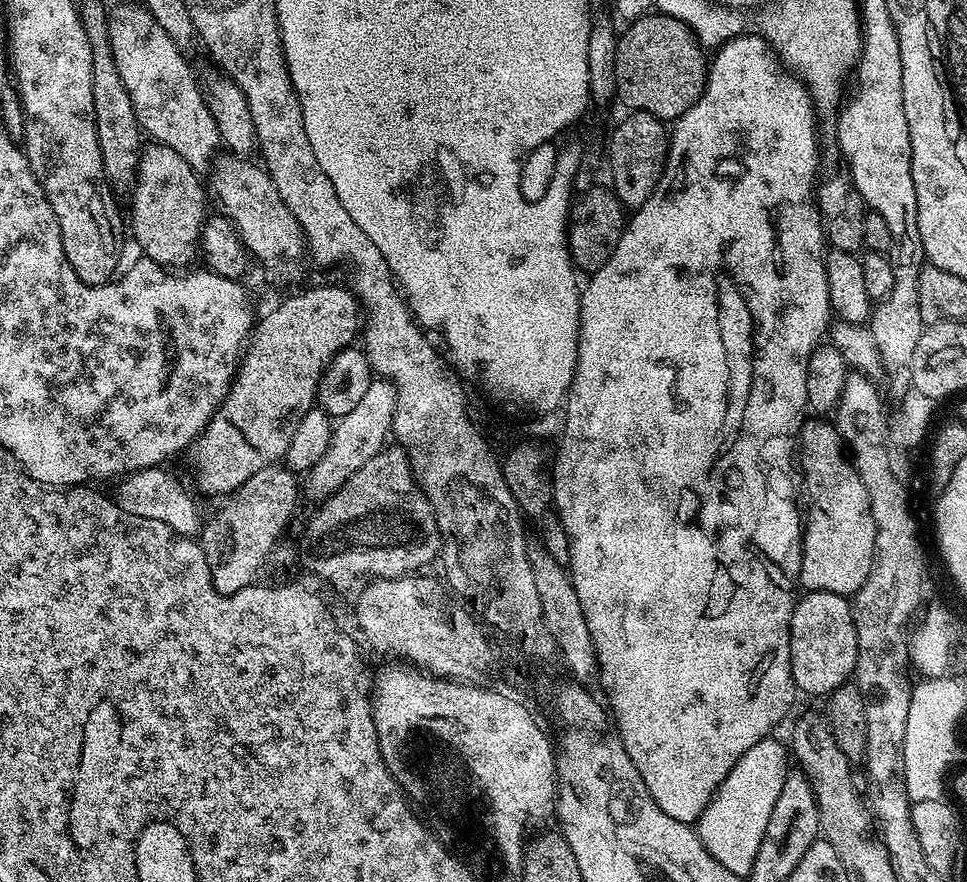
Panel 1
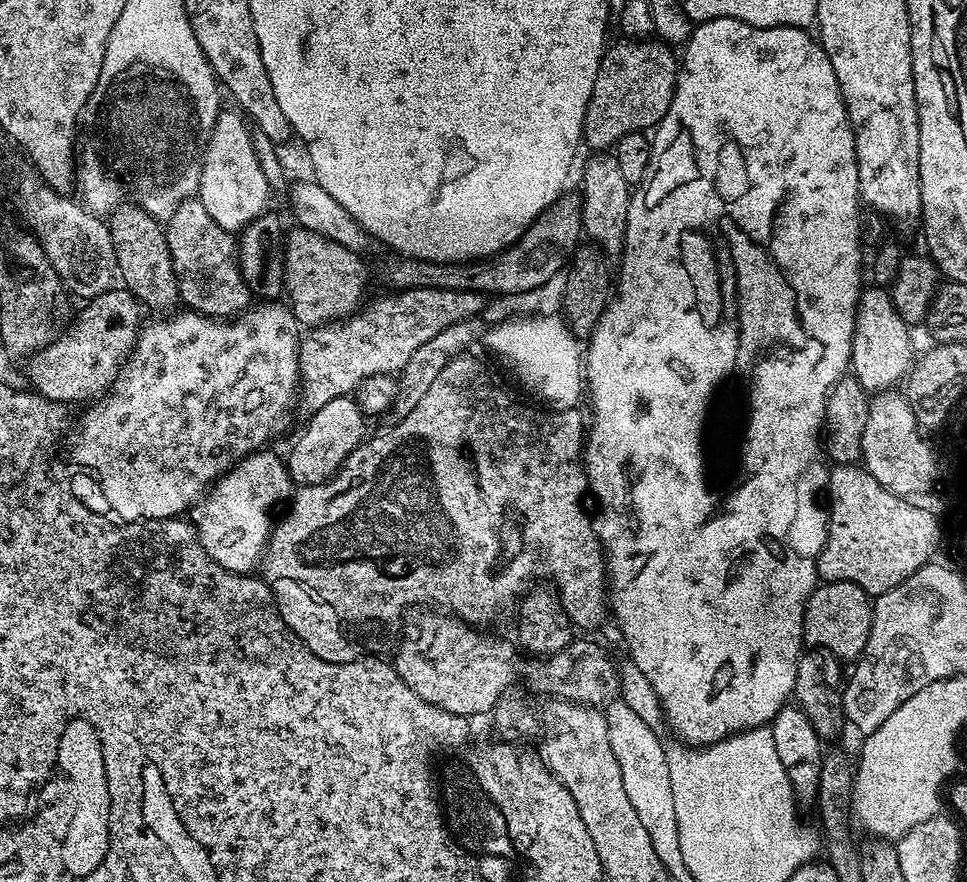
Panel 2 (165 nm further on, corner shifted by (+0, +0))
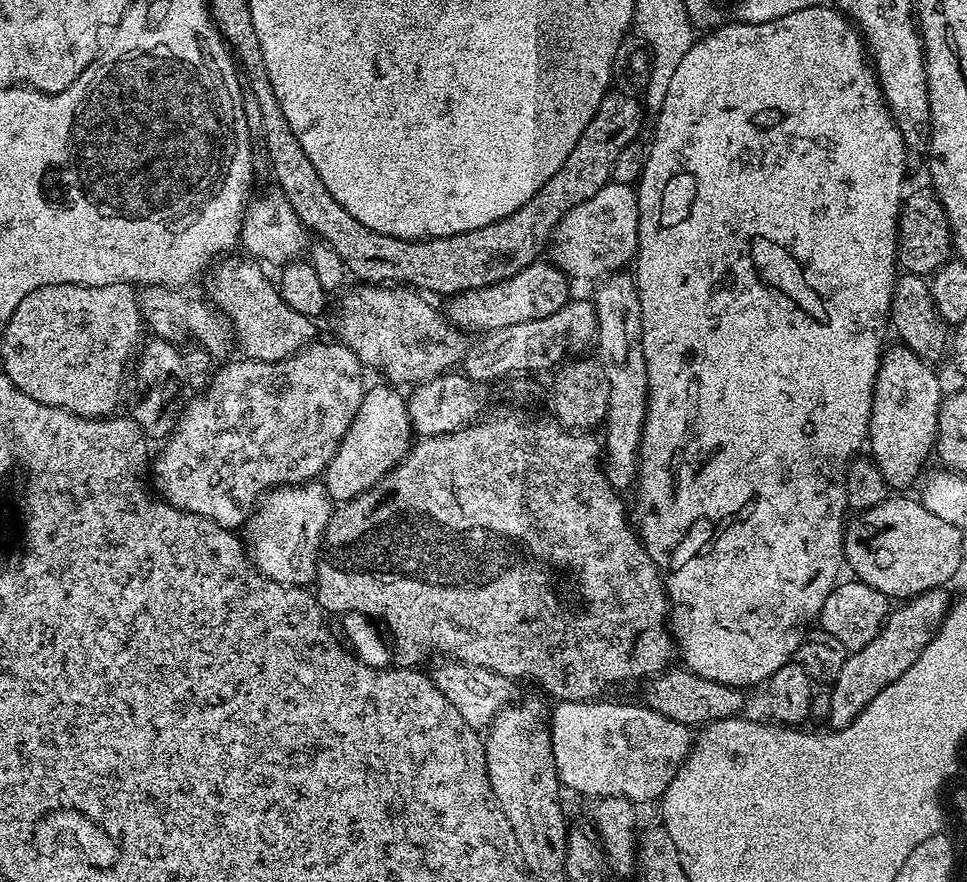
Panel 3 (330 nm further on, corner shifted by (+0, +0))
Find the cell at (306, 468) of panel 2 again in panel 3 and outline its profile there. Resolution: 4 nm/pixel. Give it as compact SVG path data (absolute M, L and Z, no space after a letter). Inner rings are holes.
M380 382L377 388L369 387L358 406L358 412L354 414L350 426L346 430L339 446L336 447L335 454L332 455L330 462L322 473L324 489L328 491L329 496L336 502L353 500L354 497L370 490L408 451L410 447L408 436L410 437L410 425L408 423L408 404L405 393L399 387L389 386L384 382Z

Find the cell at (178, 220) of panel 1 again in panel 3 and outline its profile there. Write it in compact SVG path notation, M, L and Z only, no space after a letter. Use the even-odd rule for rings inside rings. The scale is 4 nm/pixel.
M232 254L213 263L202 283L212 289L216 302L225 307L225 311L236 320L237 327L241 328L246 352L263 357L267 364L290 358L317 339L317 321L311 316L298 314L298 310L288 308L280 297L279 287L273 281L271 284L267 274L260 269L263 267L255 259L243 259L239 260L236 254Z

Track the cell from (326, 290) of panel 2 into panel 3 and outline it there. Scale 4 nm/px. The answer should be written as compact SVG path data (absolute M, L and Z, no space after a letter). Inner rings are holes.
M388 284L355 285L340 300L340 309L336 312L336 328L340 331L339 343L345 344L353 352L361 365L369 369L377 368L385 381L396 386L415 386L432 380L435 376L455 369L469 352L470 340L461 329L451 323L443 311L435 312L419 291L408 286L389 286Z

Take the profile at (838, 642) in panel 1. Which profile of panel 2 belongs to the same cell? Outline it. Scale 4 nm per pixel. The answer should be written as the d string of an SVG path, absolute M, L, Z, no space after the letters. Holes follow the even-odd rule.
M852 581L821 583L812 591L804 611L804 642L821 648L841 662L855 662L870 637L873 597Z

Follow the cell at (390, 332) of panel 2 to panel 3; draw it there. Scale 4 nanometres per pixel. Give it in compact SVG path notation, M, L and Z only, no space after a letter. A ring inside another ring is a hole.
M537 262L526 270L514 274L497 284L482 286L474 290L460 292L456 296L447 297L446 315L461 330L478 333L490 333L498 327L513 326L520 322L546 318L568 303L569 277L561 267L552 262Z

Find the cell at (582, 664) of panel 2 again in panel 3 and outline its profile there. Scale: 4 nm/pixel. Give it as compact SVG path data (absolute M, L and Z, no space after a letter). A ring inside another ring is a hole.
M680 666L676 667L661 672L659 676L651 677L647 685L649 688L645 690L642 697L647 707L653 708L666 718L674 718L674 722L682 722L689 726L697 726L696 724L707 726L713 724L715 720L729 720L730 717L740 716L743 713L745 693L741 689L707 680L696 672L689 672Z

